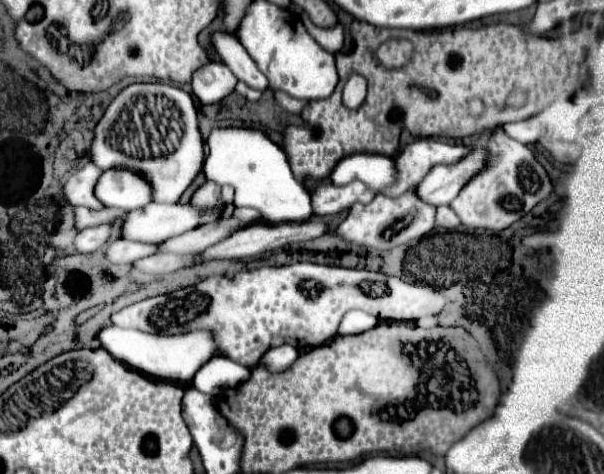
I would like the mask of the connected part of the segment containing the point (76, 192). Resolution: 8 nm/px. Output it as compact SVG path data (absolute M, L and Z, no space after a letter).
M94 163L84 165L80 171L76 171L76 173L68 179L68 183L66 183L66 187L64 187L66 199L68 199L72 205L84 205L84 207L88 207L88 209L104 209L104 205L102 205L96 197L94 197L94 199L82 199L82 197L86 197L86 195L94 195L94 187L96 187L100 175L102 175L102 169L96 167Z

